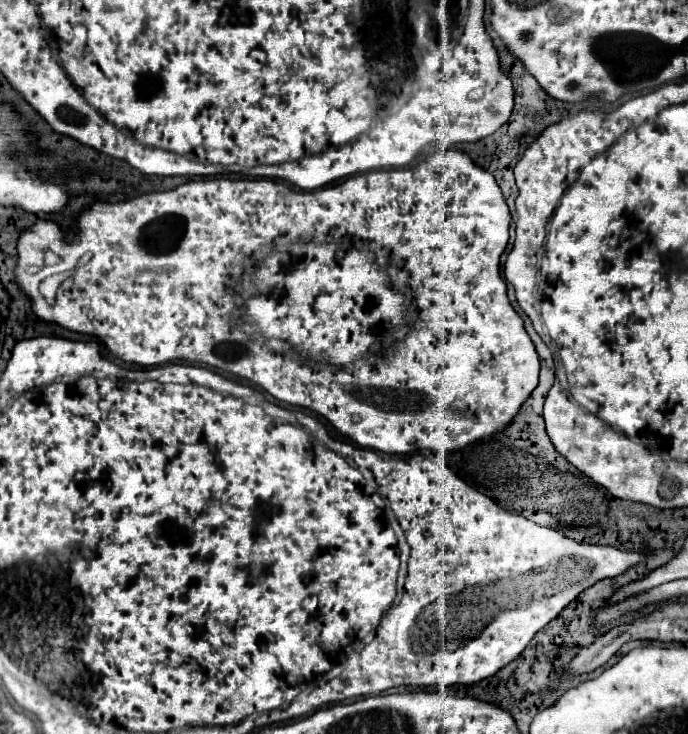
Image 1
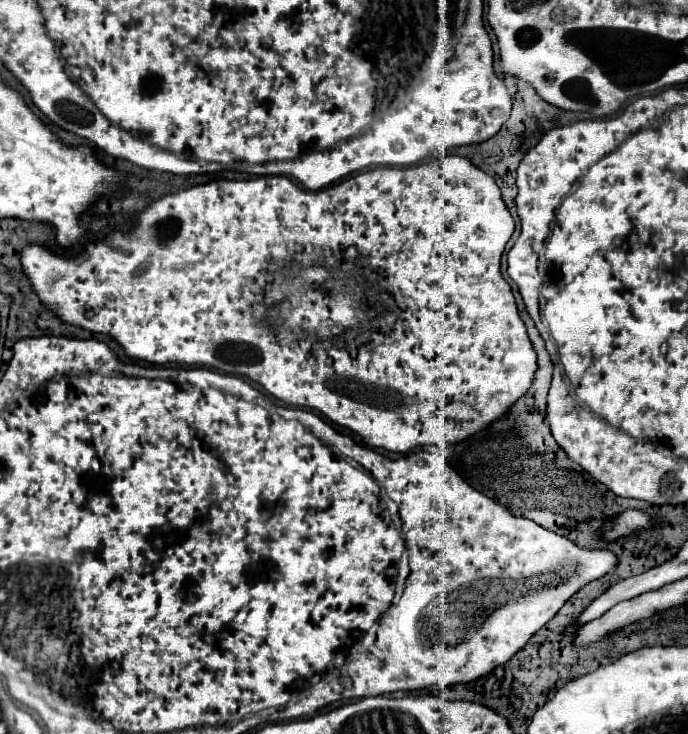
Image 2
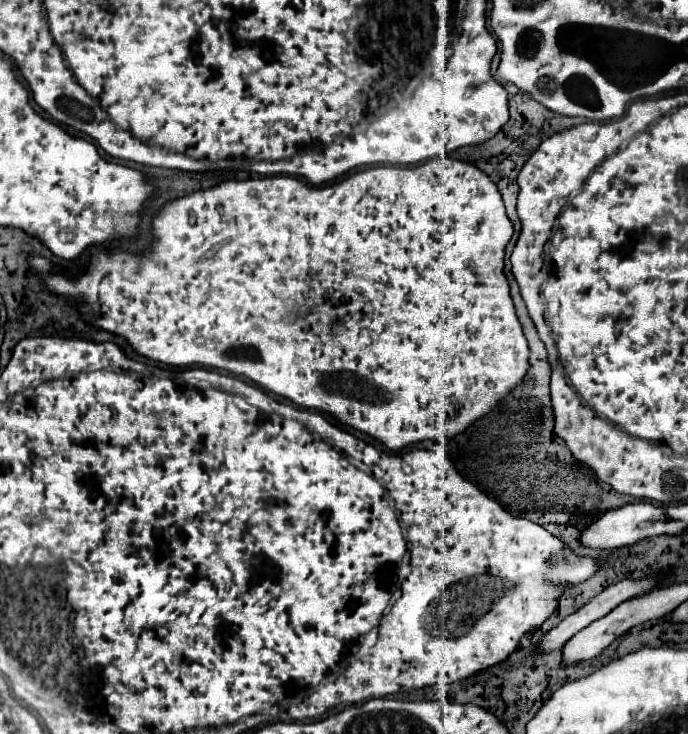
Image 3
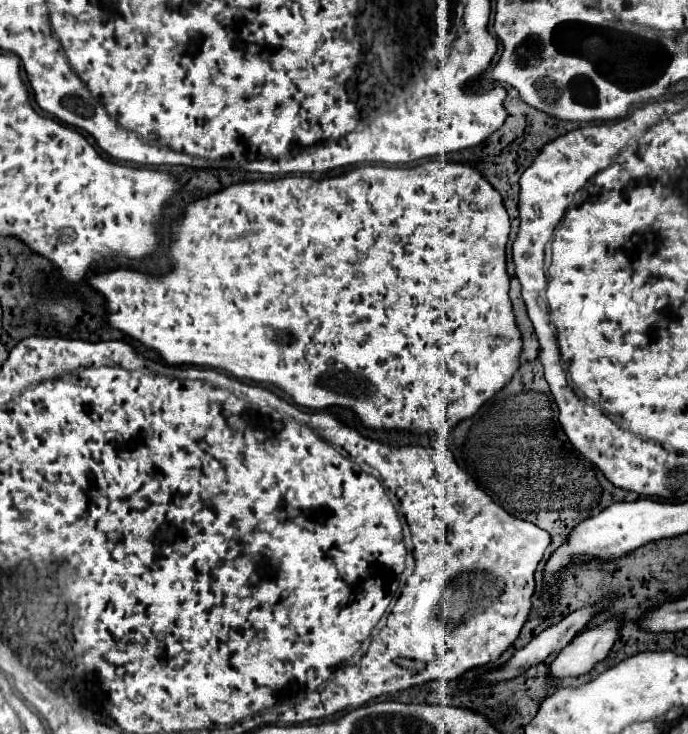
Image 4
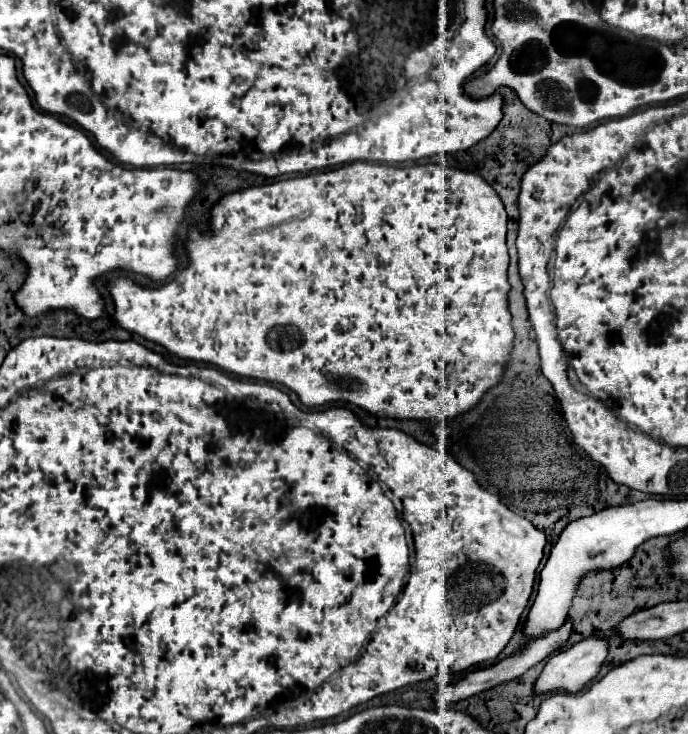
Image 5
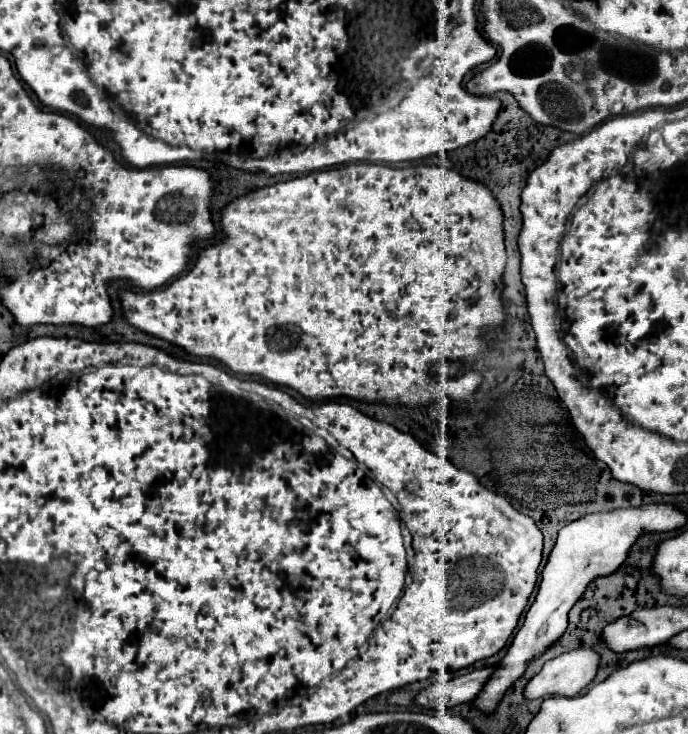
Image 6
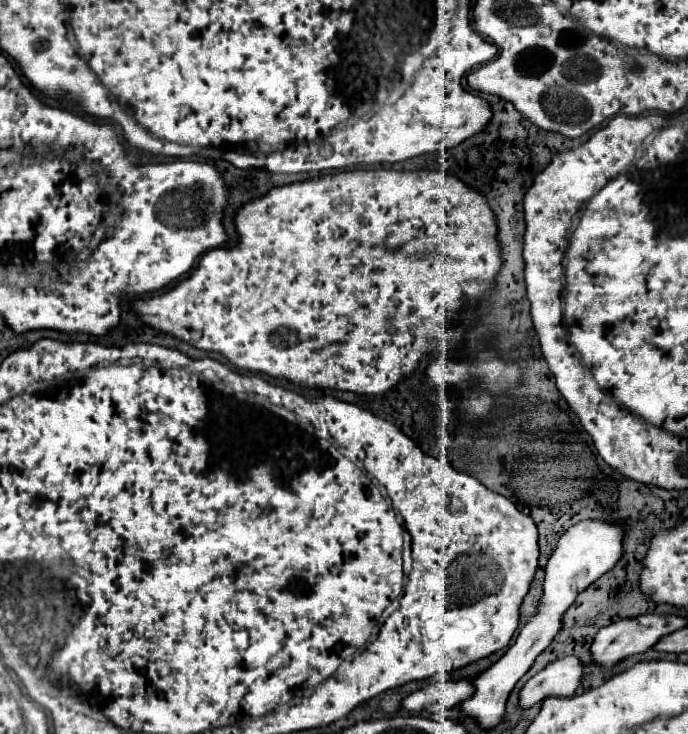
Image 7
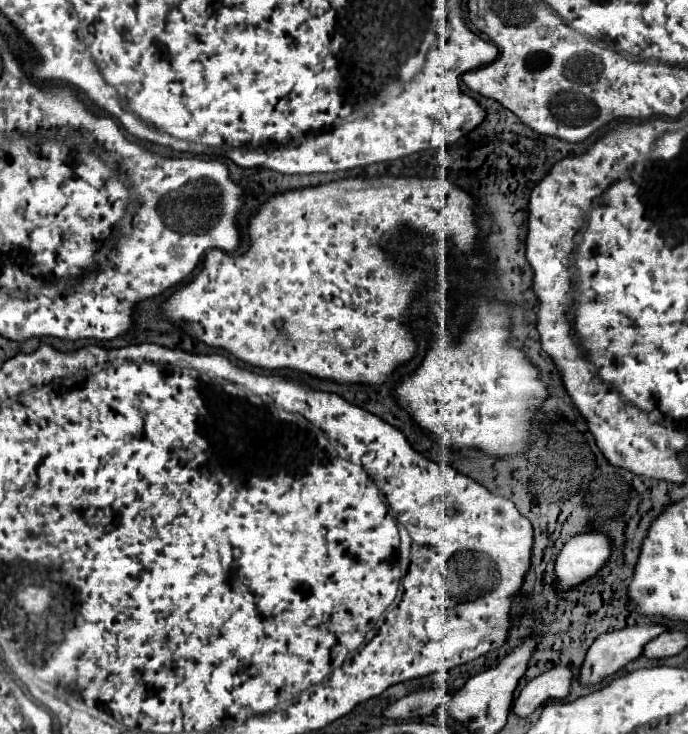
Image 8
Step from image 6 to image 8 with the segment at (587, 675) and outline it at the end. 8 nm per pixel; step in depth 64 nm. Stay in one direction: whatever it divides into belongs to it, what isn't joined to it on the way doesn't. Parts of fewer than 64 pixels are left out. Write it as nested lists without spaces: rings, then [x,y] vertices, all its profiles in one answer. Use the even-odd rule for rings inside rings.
[[[552,668],[552,672],[544,672],[544,676],[538,676],[536,680],[530,680],[526,684],[518,700],[514,702],[512,712],[518,718],[532,716],[532,712],[544,706],[546,702],[566,698],[570,682],[572,682],[572,672],[568,672],[568,668]]]

